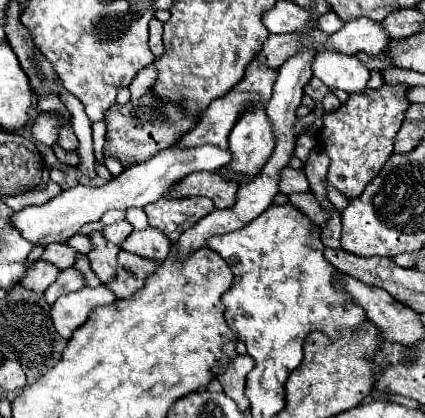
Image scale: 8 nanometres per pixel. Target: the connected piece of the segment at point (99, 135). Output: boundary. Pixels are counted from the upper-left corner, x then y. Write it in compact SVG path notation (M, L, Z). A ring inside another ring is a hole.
M103 121L92 123L94 155L97 161L104 163L103 148L105 143L106 126Z

